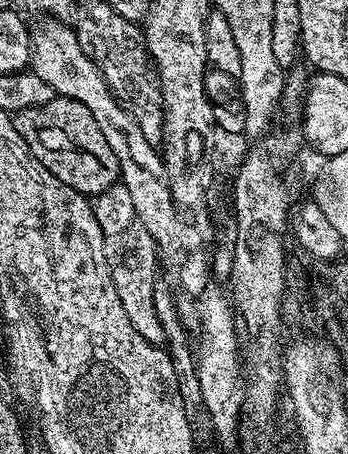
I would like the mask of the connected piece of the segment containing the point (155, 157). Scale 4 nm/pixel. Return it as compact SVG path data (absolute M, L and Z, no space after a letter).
M58 18L39 20L42 21L30 28L32 72L42 78L55 94L84 102L84 106L92 110L92 118L96 118L100 134L104 134L108 146L112 146L112 154L116 154L118 159L120 183L126 187L128 194L132 194L132 202L135 203L138 217L144 222L148 234L152 234L154 243L165 255L167 252L170 256L181 257L191 247L192 232L174 204L161 151L144 139L140 126L136 126L136 122L132 122L129 114L118 105L92 58L80 50L80 42L73 27L69 23L61 24L63 21Z

